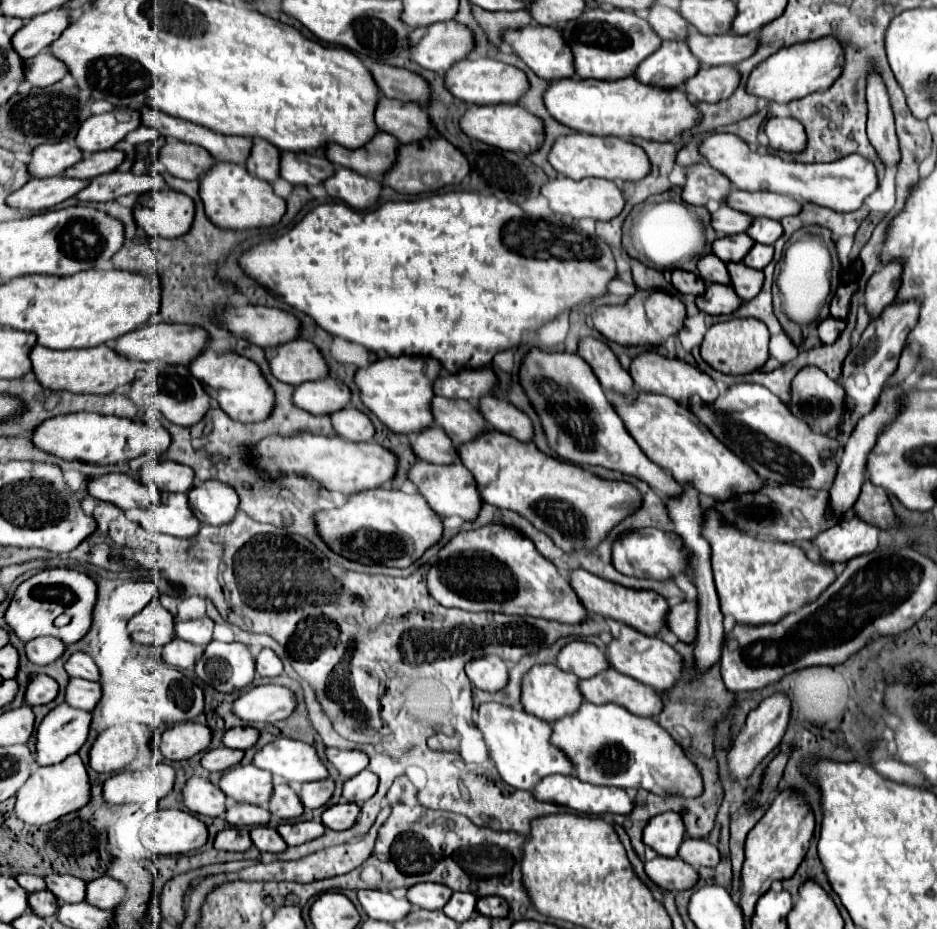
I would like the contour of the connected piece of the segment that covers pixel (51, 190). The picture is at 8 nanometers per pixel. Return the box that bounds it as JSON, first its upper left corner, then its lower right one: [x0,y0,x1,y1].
[6,178,88,210]

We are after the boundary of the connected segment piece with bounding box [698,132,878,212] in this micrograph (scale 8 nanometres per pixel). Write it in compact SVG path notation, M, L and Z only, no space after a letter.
M714 132L706 136L698 152L712 168L722 172L740 190L778 192L792 196L800 202L814 202L818 206L828 206L836 212L858 210L864 198L868 198L878 186L878 174L874 162L870 162L860 154L850 154L828 164L800 164L800 162L782 160L780 156L760 154L756 150L750 150L744 140L724 132Z

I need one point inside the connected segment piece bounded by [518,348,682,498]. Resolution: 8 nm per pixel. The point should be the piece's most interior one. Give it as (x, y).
(581, 426)

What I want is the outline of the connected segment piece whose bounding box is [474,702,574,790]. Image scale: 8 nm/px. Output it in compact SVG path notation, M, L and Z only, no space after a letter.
M484 702L478 706L474 726L482 732L482 738L488 746L490 760L494 762L502 780L514 788L532 790L536 782L550 774L572 774L574 768L564 756L562 750L550 744L552 728L548 722L510 706L498 702Z

